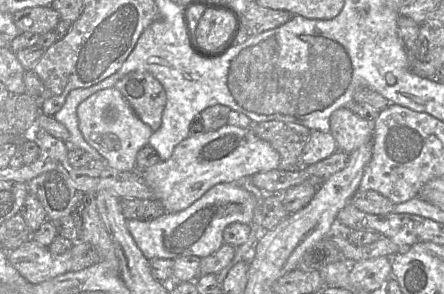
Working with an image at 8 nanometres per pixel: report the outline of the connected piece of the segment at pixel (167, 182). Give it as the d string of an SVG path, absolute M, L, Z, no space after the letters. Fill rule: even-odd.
M225 125L215 131L204 132L200 135L189 136L181 141L174 149L169 160L159 162L154 166L139 171L146 184L164 206L166 212L178 213L200 199L210 188L219 183L236 183L260 172L278 169L279 153L266 141L255 135L251 128Z

